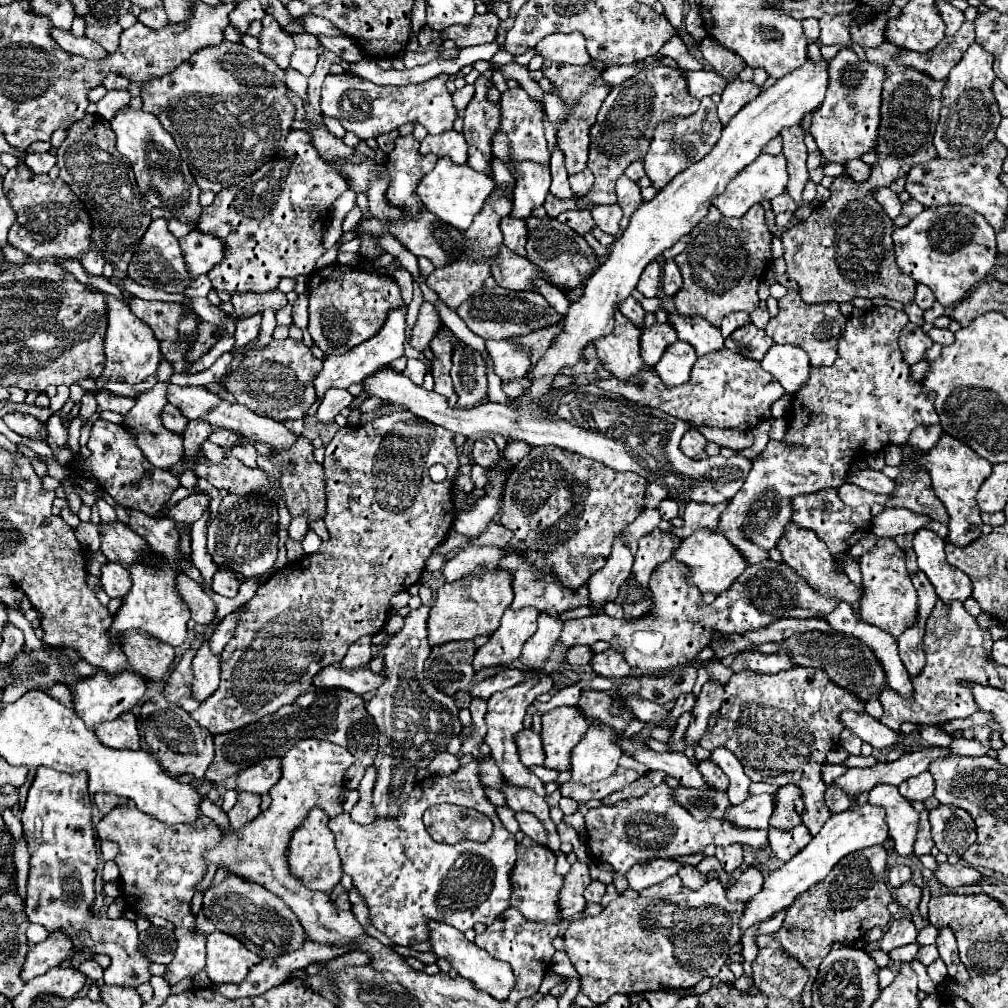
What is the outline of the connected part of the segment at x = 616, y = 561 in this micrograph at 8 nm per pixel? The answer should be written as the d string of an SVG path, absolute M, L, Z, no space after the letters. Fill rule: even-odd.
M617 537L613 543L613 553L607 559L605 567L601 567L597 573L593 573L587 581L589 589L589 607L593 611L601 611L607 603L617 599L617 589L627 579L633 567L633 555L629 547L623 545L623 539Z

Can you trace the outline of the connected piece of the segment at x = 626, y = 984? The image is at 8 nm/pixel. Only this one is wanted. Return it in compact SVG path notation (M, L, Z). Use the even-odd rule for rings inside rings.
M717 879L701 889L681 889L669 897L617 897L601 915L579 915L563 933L565 953L577 975L579 991L601 1005L611 995L633 995L657 989L687 989L703 977L715 977L739 943L737 915L743 903L729 903ZM709 911L723 915L709 915Z

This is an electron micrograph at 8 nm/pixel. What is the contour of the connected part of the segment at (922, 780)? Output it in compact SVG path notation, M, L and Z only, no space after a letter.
M929 771L915 775L913 779L907 779L905 783L899 785L899 793L907 799L907 801L925 801L927 797L931 797L935 791L935 783L933 777L929 775Z

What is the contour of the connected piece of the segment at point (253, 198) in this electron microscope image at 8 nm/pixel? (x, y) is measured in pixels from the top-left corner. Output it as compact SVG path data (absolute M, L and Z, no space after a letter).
M291 131L285 139L285 145L269 163L259 167L253 175L245 177L239 185L219 191L215 195L215 201L201 211L197 231L215 235L225 245L223 261L207 273L213 289L229 293L267 293L273 291L283 277L313 273L317 259L325 253L321 233L329 215L329 207L343 191L347 191L345 179L329 169L327 163L321 163L321 159L317 159L317 151L309 147L309 135L305 135L305 131Z

